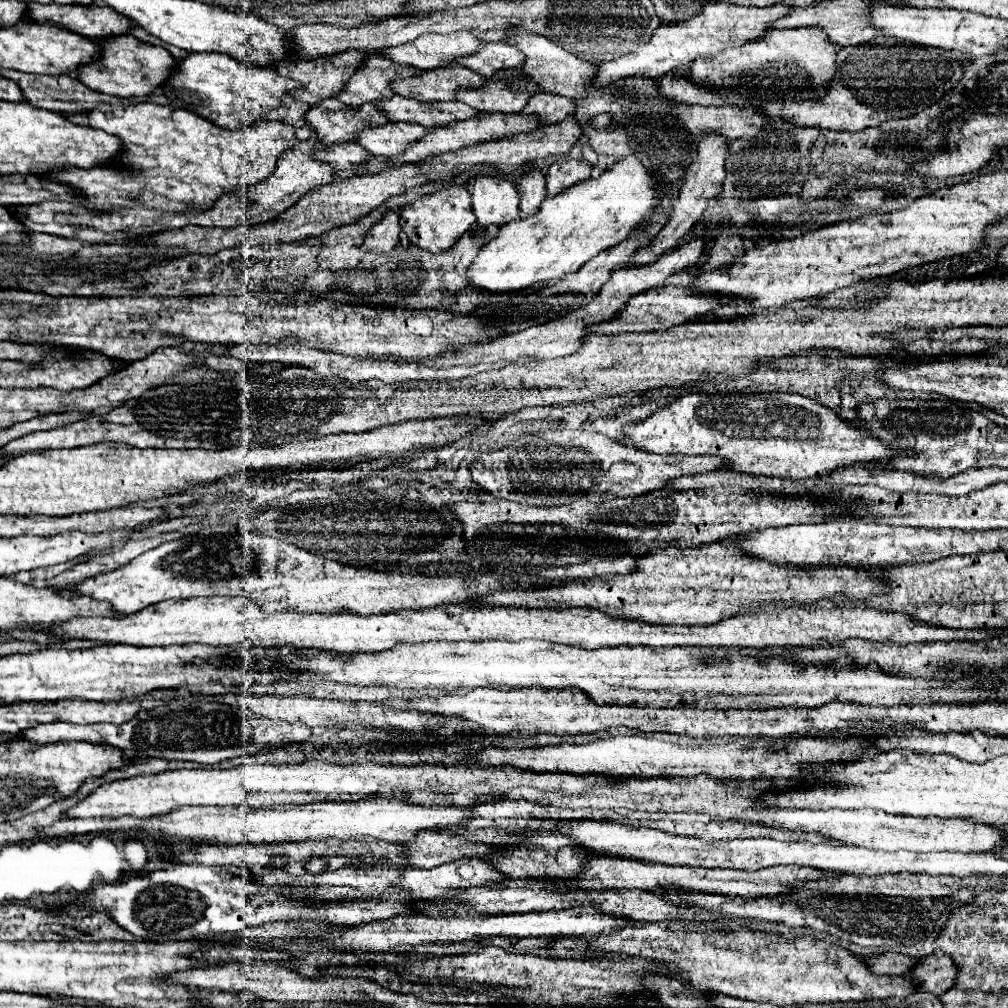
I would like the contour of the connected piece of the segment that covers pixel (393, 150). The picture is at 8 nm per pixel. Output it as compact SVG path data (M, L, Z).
M385 124L383 128L367 128L359 134L359 144L367 148L373 156L399 156L405 152L407 144L421 140L429 130L419 124Z

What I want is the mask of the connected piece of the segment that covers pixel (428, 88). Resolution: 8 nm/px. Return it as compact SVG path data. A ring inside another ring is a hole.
M453 62L447 68L437 68L413 78L395 80L391 88L405 98L415 98L421 102L443 102L455 100L455 92L459 88L481 88L483 84L485 80L481 74Z

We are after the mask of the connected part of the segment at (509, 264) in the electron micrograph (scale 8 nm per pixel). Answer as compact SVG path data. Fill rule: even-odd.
M629 156L627 160L621 160L613 168L605 170L599 176L599 180L589 178L585 182L575 184L575 188L567 188L567 192L561 192L559 196L545 198L541 210L535 216L519 218L505 224L503 228L499 228L495 238L479 250L477 258L467 268L469 284L481 292L493 292L493 294L521 292L537 282L557 280L563 274L579 270L585 262L589 262L599 252L623 242L629 230L639 226L643 216L651 214L653 210L651 206L655 206L659 200L659 194L653 190L653 184L655 182L649 176L647 168L641 164L641 160Z

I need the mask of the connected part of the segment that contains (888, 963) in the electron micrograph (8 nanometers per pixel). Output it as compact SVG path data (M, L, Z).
M883 954L883 956L871 956L867 958L867 964L871 972L875 974L887 974L887 976L905 976L917 966L917 958L903 956L903 954Z

